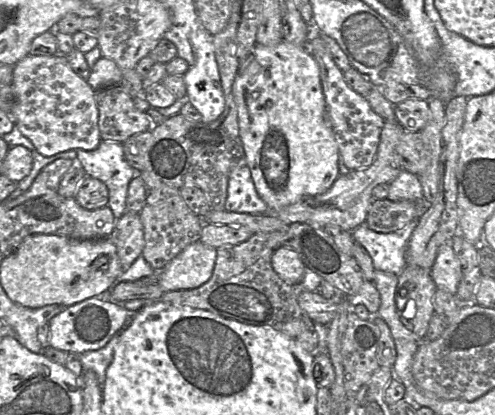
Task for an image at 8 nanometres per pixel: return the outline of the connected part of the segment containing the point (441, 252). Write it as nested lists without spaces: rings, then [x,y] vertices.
[[[443,244],[439,248],[430,274],[437,289],[456,295],[461,268],[450,244]]]

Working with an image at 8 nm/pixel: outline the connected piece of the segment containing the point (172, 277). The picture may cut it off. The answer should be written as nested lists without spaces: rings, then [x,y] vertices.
[[[198,240],[159,271],[157,284],[164,293],[198,288],[211,278],[216,257],[216,248]]]

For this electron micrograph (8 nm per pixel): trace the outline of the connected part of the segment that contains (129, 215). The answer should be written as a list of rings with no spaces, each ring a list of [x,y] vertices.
[[[125,212],[116,220],[108,239],[115,245],[120,265],[126,271],[142,255],[144,248],[144,231],[139,213]]]

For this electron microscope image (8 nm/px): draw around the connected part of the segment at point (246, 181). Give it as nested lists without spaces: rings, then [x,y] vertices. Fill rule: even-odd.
[[[247,165],[231,171],[224,210],[235,213],[270,214],[268,205],[256,191]]]

